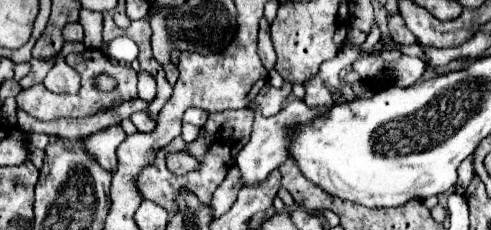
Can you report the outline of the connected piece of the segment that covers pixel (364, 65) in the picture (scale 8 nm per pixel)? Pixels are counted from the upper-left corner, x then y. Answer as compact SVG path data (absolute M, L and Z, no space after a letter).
M372 54L372 56L368 56L368 58L360 58L360 60L356 60L354 62L354 70L360 74L360 78L372 78L372 76L376 76L384 66L384 60L382 60L382 56L380 54Z

